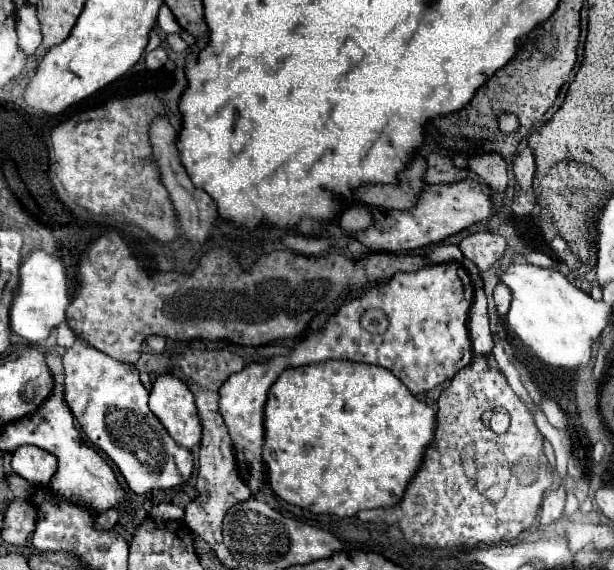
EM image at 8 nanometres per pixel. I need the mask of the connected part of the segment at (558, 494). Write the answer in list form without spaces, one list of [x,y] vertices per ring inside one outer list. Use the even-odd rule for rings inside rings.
[[[558,487],[554,491],[550,491],[540,507],[540,525],[550,525],[554,521],[558,521],[564,513],[564,503],[566,503],[566,491],[564,487]]]

